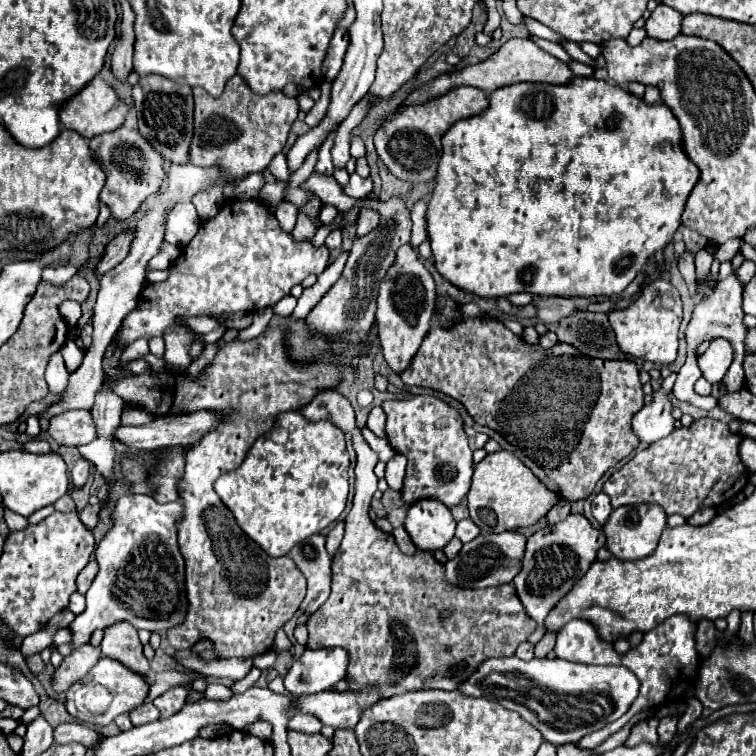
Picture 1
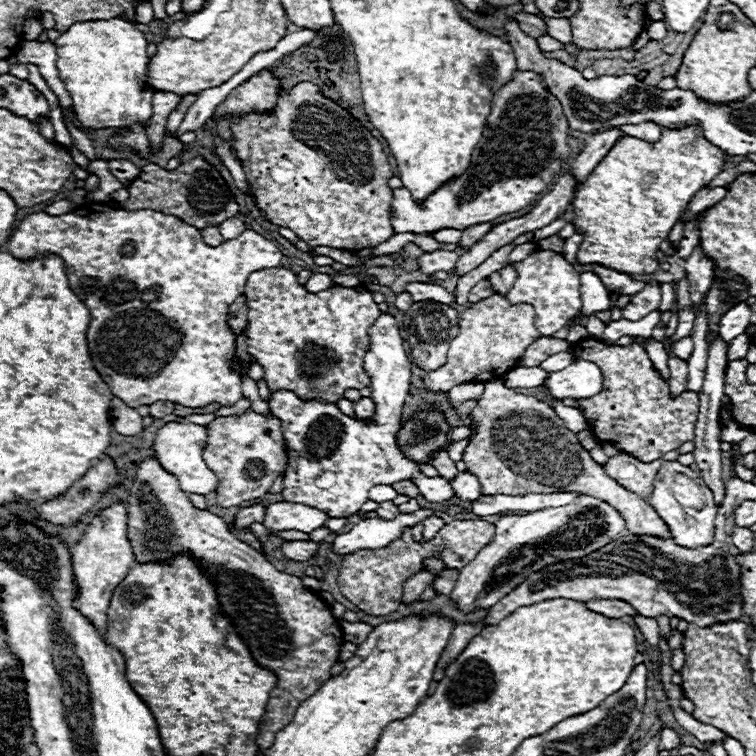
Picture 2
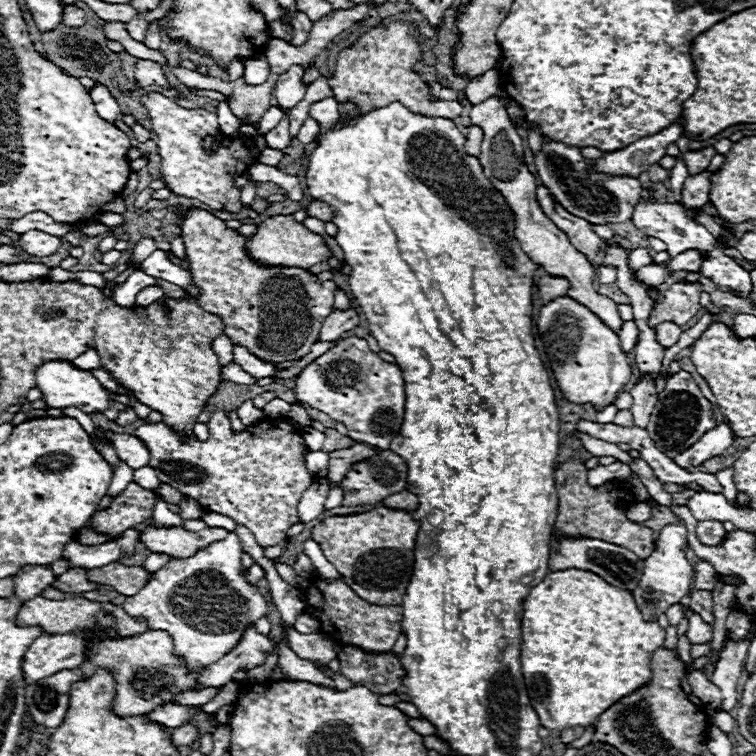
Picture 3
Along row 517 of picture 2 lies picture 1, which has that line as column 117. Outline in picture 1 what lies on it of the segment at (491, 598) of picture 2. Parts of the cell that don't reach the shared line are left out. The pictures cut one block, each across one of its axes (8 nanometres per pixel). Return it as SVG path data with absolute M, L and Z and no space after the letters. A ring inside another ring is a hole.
M130 494L116 500L112 510L114 526L96 546L100 570L86 592L86 610L70 624L74 648L86 644L96 628L108 628L120 620L148 630L168 630L184 622L188 608L186 568L178 546L182 510L180 500L158 504L148 494Z

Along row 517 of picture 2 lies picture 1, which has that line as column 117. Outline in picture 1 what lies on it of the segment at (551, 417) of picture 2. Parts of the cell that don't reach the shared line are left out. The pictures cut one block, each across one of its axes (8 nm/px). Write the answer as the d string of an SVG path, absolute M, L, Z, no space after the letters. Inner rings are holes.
M112 624L104 630L104 640L102 640L102 654L110 656L114 660L120 660L124 666L132 668L138 674L148 676L150 666L148 660L142 654L142 642L138 638L138 630L128 624Z

